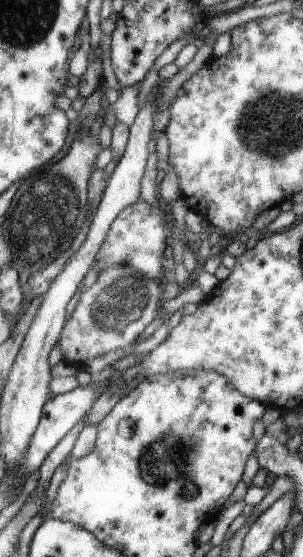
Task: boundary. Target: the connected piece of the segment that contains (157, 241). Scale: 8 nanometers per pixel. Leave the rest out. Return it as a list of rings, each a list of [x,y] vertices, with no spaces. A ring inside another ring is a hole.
[[[155,194],[156,203],[150,206],[137,197],[134,203],[128,204],[111,221],[102,245],[94,256],[94,262],[99,265],[99,271],[105,271],[112,265],[123,265],[131,267],[137,272],[143,273],[143,276],[158,282],[157,278],[163,272],[163,250],[165,250],[165,226],[163,226],[163,210],[159,206],[159,195]]]

